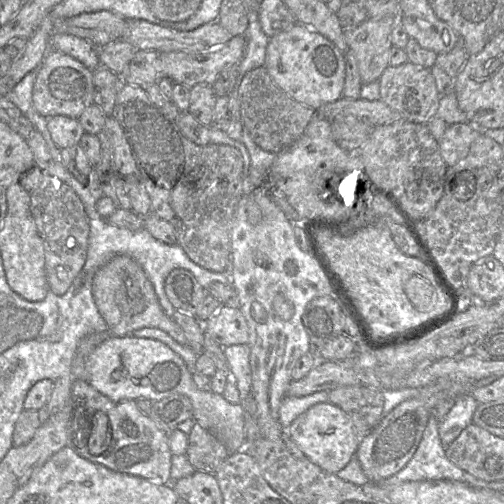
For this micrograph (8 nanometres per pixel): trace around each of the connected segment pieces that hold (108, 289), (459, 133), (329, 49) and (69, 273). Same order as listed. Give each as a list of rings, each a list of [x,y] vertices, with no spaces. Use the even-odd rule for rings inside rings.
[[[118,255],[104,264],[92,282],[94,301],[113,336],[124,337],[142,328],[158,328],[181,345],[188,345],[182,328],[163,310],[151,281],[138,262],[130,256]]]
[[[470,123],[447,125],[437,141],[439,152],[447,167],[454,166],[468,154],[471,143],[480,135]]]
[[[296,23],[290,29],[269,38],[264,67],[283,92],[313,110],[343,96],[345,78],[343,53],[326,37],[303,24]]]
[[[45,173],[38,188],[30,193],[30,203],[31,213],[44,246],[45,274],[49,290],[57,296],[62,296],[81,272],[87,259],[90,233],[88,215],[82,201],[70,186]]]

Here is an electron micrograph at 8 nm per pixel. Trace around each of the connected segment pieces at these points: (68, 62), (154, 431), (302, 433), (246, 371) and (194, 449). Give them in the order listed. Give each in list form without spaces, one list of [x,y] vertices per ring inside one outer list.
[[[52,49],[46,54],[38,68],[33,87],[33,104],[42,116],[50,118],[62,115],[78,119],[82,112],[94,103],[93,95],[93,71],[58,50]]]
[[[80,379],[73,380],[71,394],[73,399],[79,400],[80,397],[83,399],[83,402],[87,404],[86,415],[89,419],[91,419],[97,411],[102,411],[107,415],[111,427],[111,443],[104,453],[97,456],[92,455],[87,448],[88,437],[91,432],[91,429],[89,430],[89,426],[86,426],[83,429],[81,429],[81,427],[79,429],[75,428],[74,433],[72,433],[72,431],[70,432],[69,427],[67,445],[69,445],[80,457],[92,463],[103,465],[114,472],[141,477],[158,485],[170,484],[172,454],[169,448],[168,434],[160,430],[147,415],[143,414],[138,409],[135,401],[127,400],[114,402],[110,400],[108,397],[102,395],[86,381]]]
[[[330,402],[310,407],[290,424],[287,432],[308,460],[330,474],[339,472],[356,456],[360,442],[351,419]]]
[[[236,344],[223,348],[230,367],[231,378],[239,391],[240,404],[251,391],[252,375],[249,363],[250,348],[248,344]]]
[[[196,422],[188,434],[185,456],[196,471],[214,474],[230,453],[220,441]]]

